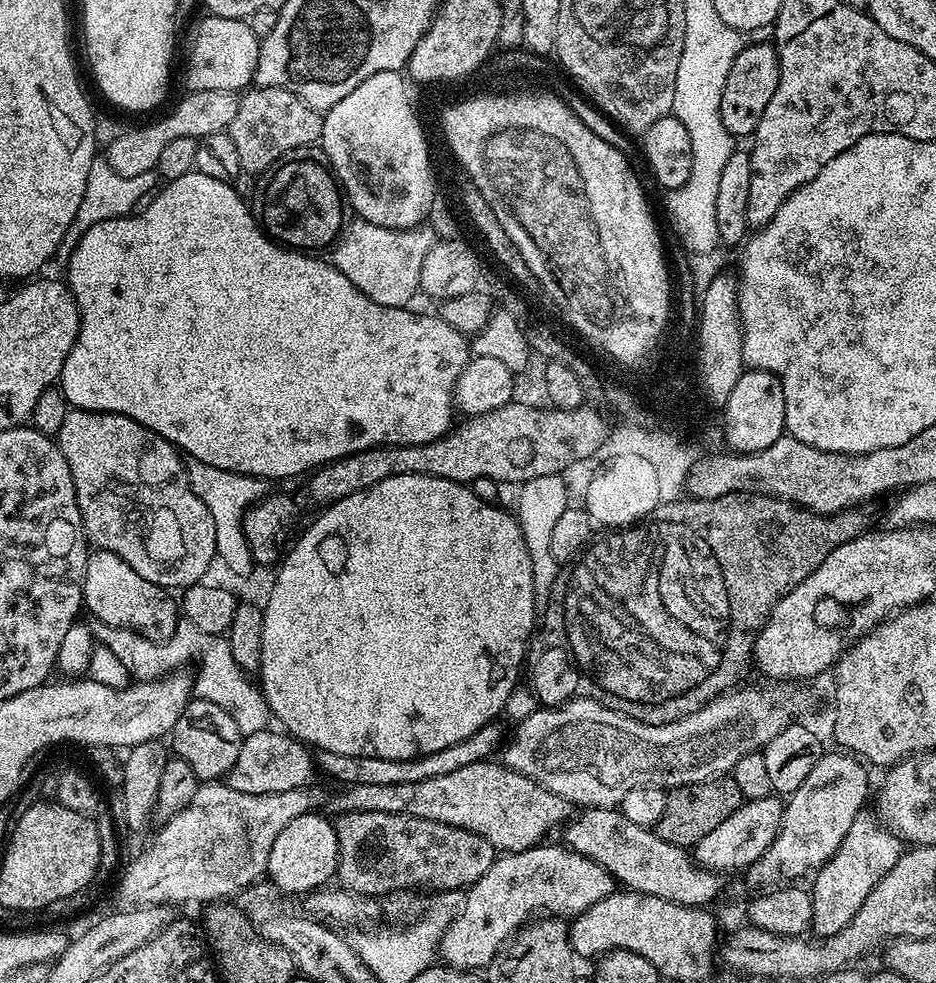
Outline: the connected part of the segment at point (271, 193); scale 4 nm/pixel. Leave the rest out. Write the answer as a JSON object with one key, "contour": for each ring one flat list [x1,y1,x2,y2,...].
{"contour":[[320,146,290,150,268,167,257,179,250,204,260,227,277,244,305,254,319,253,319,248,331,249,346,227,346,197]]}

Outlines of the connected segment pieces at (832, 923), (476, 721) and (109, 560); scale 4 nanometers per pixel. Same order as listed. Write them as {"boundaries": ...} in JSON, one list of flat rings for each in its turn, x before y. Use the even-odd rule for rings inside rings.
{"boundaries":[[[865,810,856,815,838,850,815,873,816,881,810,884,814,906,810,929,813,937,833,936,845,928,850,918,858,914,862,902,866,902,866,894,870,894,894,862,898,862,902,851,900,837,881,824,879,815,872,813,871,816,870,812]],[[398,474,397,476,386,478,358,494,350,494,338,502,329,504,321,511,324,513,301,534,300,541,292,549,290,549,291,547,287,549,282,563,275,569,275,571,277,570,276,581,273,582,272,589,268,592,268,605,264,604,262,608,264,621,262,622,258,687,264,693,269,713,275,719,276,716,280,719,279,727,283,731,320,752,412,760,416,756,425,756,426,754,434,754,438,750,446,750,446,746,454,746,458,742,470,738,470,734,474,734,482,726,493,723,497,719,496,715,505,711,511,692,518,687,516,679,519,678,520,672,522,676,522,665,525,663,526,653,530,647,530,641,533,639,534,629,538,624,538,612,536,616,538,597,534,586,533,571,531,570,530,553,526,548,526,541,522,536,519,522,511,511,503,512,502,509,495,508,496,506,495,503,477,498,467,484,459,484,453,480,427,476,426,474]],[[101,548,89,551,84,575,83,607,93,613,95,619,106,622,106,626,134,630,142,634,142,638,150,638,154,642,162,642,174,634,178,622,182,618,181,609,171,600,169,589,160,588,154,582,146,582,142,574,138,574,122,562,118,554,110,554]]]}

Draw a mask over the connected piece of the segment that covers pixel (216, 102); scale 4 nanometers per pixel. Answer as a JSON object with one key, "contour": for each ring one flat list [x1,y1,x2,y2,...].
{"contour":[[202,90,188,92,176,104,176,109,169,116,148,124,145,128,132,128,129,132,120,132,108,144,106,158,114,170,123,176,137,176,153,171,163,148,174,138,199,138,226,132,234,114,238,114,240,96,226,90]]}

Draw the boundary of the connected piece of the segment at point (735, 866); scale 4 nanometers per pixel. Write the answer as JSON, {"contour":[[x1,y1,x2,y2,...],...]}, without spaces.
{"contour":[[773,794,757,800,745,800,738,810,734,810,726,819,702,842,694,845,694,859,697,864,708,868,711,872,729,874,739,870,747,870,755,860,760,860,762,854,774,842,784,817,785,801,779,795]]}

